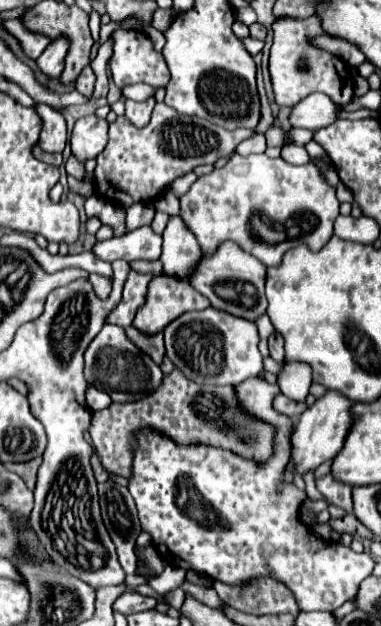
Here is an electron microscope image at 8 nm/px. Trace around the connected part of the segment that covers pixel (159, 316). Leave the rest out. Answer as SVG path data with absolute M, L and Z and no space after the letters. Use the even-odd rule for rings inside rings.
M158 275L148 287L148 303L140 307L134 327L144 335L156 335L182 313L206 309L208 305L208 299L204 299L204 295L200 295L190 283Z

